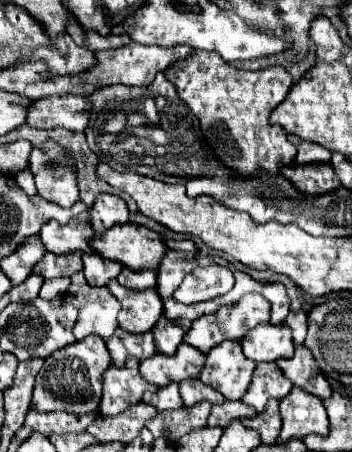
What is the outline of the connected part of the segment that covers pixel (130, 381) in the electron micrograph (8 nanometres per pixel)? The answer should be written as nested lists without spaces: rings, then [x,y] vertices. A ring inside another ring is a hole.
[[[126,362],[124,368],[110,366],[104,374],[104,392],[102,392],[102,402],[100,402],[100,412],[104,416],[114,416],[122,414],[130,406],[142,402],[142,394],[146,390],[156,392],[156,386],[150,386],[138,370],[140,362]]]

